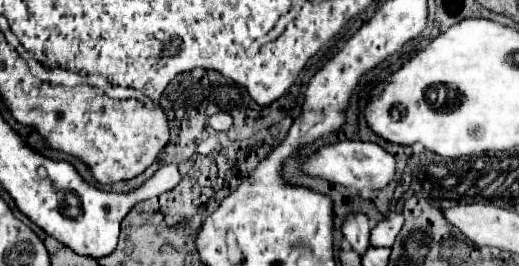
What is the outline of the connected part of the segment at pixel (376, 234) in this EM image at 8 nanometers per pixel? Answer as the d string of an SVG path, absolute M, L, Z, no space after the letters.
M401 214L387 216L379 224L375 224L375 228L371 230L371 244L373 246L393 246L401 226L403 226L403 216Z

